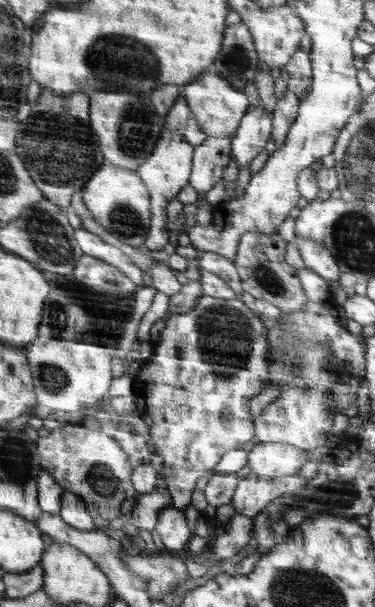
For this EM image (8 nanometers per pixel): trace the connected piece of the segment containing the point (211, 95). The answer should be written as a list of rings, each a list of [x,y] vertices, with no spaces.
[[[208,70],[194,82],[181,87],[181,95],[186,98],[188,107],[192,110],[194,117],[202,132],[208,137],[228,138],[237,134],[241,119],[249,109],[249,96],[244,91],[234,88],[224,77],[218,75],[216,70]]]

